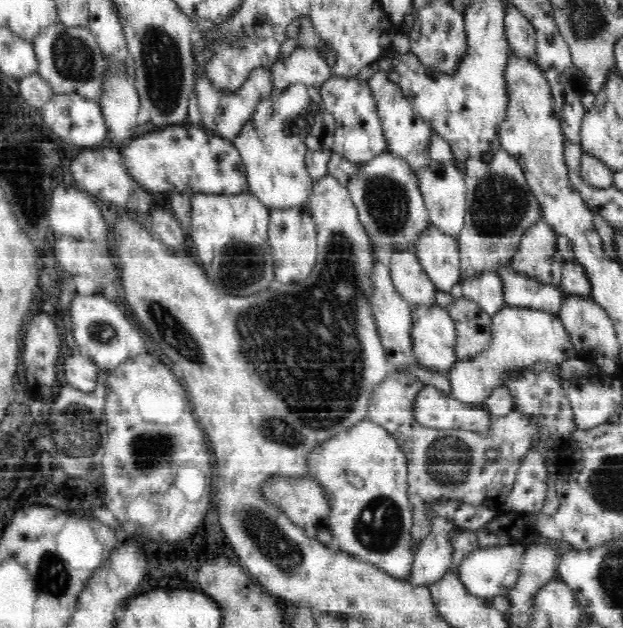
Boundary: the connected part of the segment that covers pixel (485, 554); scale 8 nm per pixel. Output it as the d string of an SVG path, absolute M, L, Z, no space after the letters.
M524 542L515 545L477 548L460 563L459 579L466 586L468 593L484 599L485 602L494 597L506 597L507 591L512 589L517 582L526 549Z

